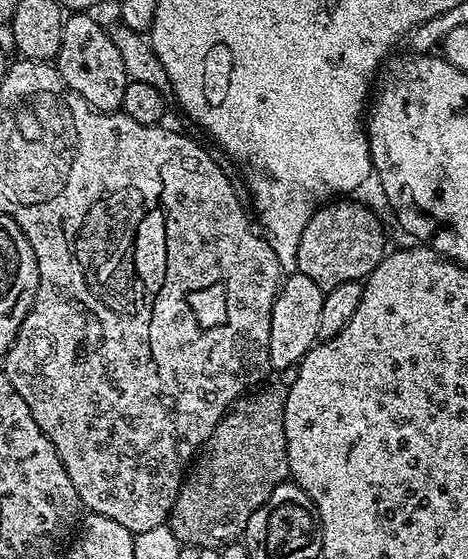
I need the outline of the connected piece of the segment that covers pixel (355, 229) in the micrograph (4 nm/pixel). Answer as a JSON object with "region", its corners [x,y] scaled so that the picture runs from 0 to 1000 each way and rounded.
{"region":[[[733,358],[684,367],[650,397],[626,440],[637,488],[660,494],[694,522],[720,515],[720,508],[776,504],[831,447],[818,404],[788,370],[767,361],[724,360]]]}

